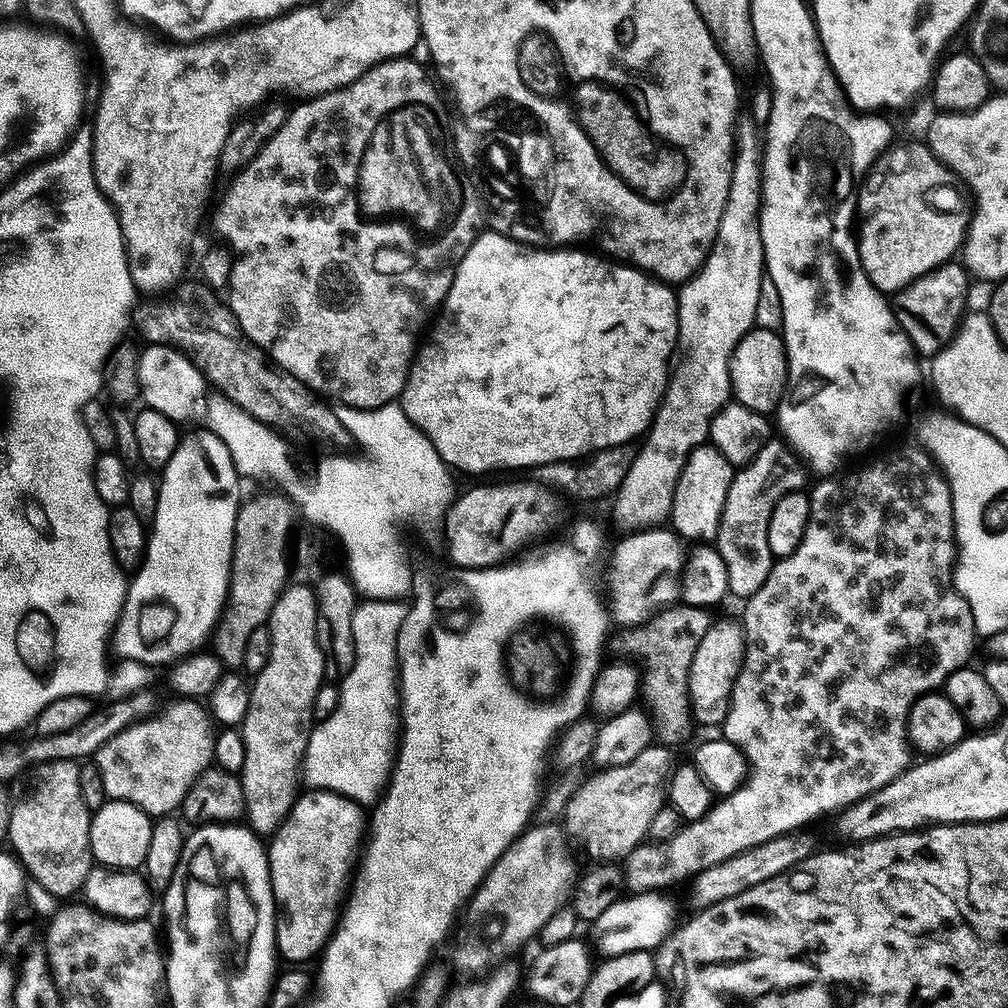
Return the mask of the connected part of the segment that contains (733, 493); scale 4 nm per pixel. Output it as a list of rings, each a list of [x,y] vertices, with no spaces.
[[[780,438],[769,439],[749,464],[735,469],[730,490],[726,494],[726,506],[722,506],[722,518],[714,537],[714,547],[722,554],[722,562],[726,562],[728,591],[733,597],[753,596],[762,582],[766,582],[774,563],[768,537],[770,514],[774,514],[778,498],[805,487],[804,472],[806,468],[800,457]]]

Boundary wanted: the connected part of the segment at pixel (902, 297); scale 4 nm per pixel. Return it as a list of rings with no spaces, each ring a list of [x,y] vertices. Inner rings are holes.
[[[949,262],[938,265],[933,272],[922,274],[895,293],[896,320],[921,357],[936,356],[956,335],[966,312],[964,303],[968,300],[968,280],[970,276],[963,263]]]

